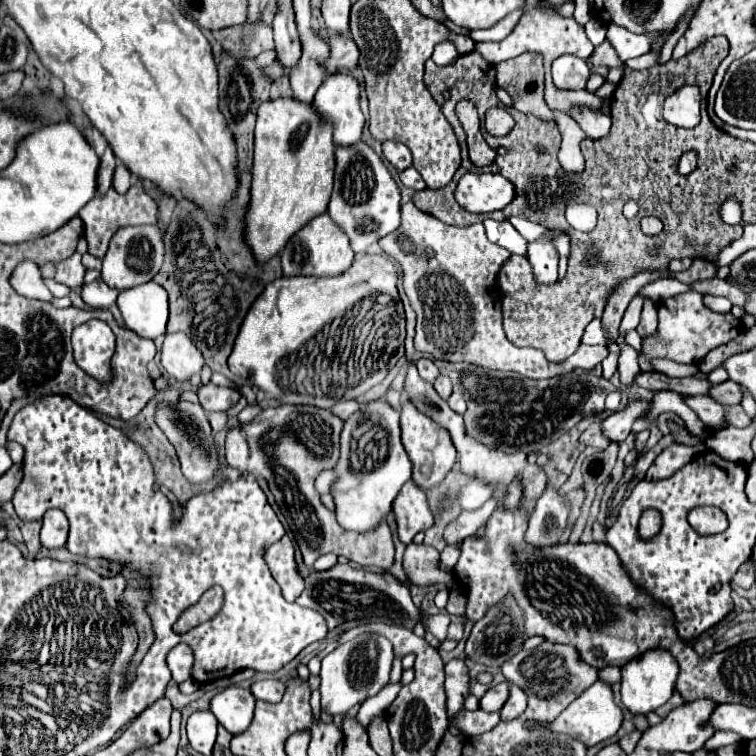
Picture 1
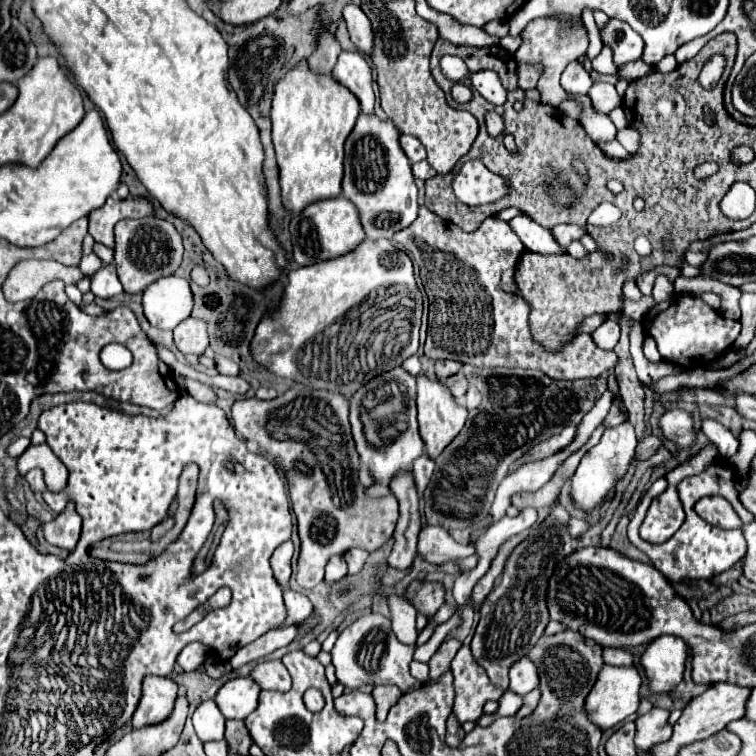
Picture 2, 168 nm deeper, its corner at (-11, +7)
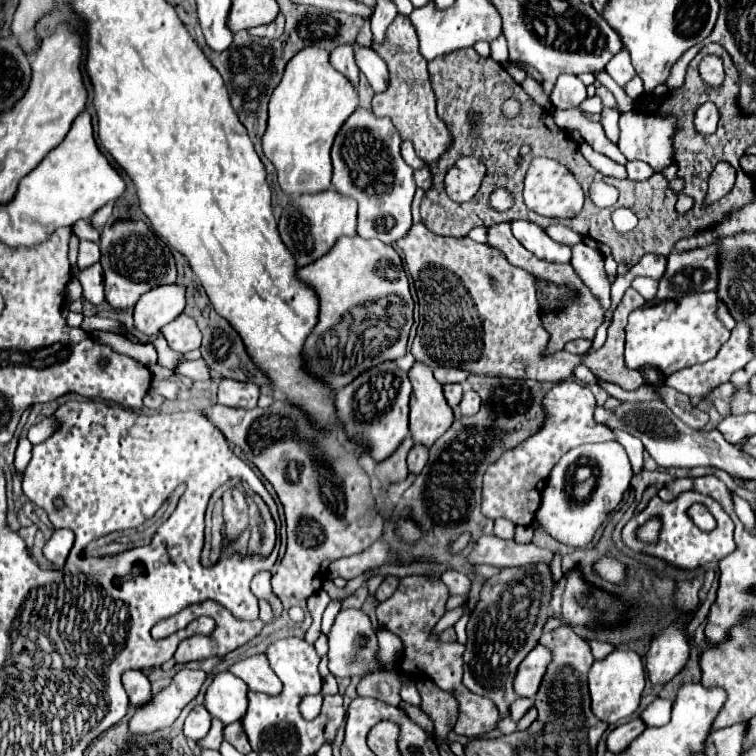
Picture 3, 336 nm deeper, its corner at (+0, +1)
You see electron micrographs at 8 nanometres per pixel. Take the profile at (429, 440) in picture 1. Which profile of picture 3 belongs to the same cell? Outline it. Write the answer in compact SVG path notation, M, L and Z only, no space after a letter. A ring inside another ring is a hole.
M416 362L408 378L412 382L410 434L416 444L430 448L452 426L454 412L444 400L442 386L434 380L428 366Z

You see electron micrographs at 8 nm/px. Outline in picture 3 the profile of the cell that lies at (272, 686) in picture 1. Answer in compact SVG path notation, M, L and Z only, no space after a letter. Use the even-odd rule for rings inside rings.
M264 654L250 656L242 662L236 662L230 666L230 672L238 678L242 678L250 690L264 692L264 694L280 694L282 682L274 674L274 670L268 666L268 658Z

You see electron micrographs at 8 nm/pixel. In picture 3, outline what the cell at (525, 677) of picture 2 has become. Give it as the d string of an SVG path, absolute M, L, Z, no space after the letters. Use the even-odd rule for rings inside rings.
M536 646L522 662L520 668L516 672L516 684L512 684L516 688L516 696L524 696L524 698L534 698L540 680L546 672L546 664L550 662L550 652L544 646Z

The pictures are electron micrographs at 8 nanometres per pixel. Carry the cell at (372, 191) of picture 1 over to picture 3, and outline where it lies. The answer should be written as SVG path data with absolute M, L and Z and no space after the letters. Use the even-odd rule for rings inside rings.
M356 108L342 124L332 146L332 188L358 202L358 236L378 238L394 244L412 226L410 202L416 190L412 168L400 156L400 136L388 118L378 118L370 110Z

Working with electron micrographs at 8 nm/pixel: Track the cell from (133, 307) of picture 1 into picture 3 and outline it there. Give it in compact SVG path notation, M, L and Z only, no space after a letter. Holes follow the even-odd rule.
M156 286L148 290L134 308L134 326L146 336L154 336L184 310L184 286Z

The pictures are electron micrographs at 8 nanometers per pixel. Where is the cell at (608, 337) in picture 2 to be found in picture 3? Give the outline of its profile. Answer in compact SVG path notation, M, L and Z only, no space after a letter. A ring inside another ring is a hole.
M572 340L564 346L564 350L572 352L572 354L584 354L592 348L592 340Z

